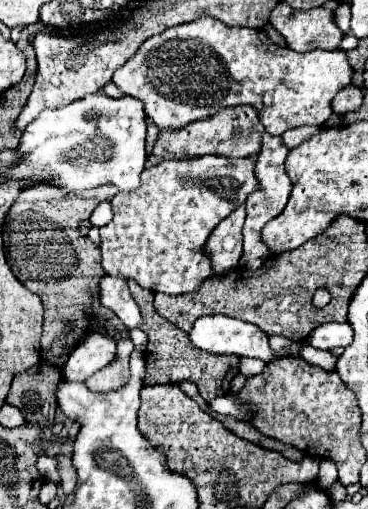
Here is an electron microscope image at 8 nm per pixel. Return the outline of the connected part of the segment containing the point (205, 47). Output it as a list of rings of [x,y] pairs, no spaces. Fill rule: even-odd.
[[[198,18],[188,24],[172,26],[158,36],[146,40],[134,58],[114,70],[112,82],[128,96],[144,102],[146,114],[154,124],[164,128],[182,128],[194,120],[214,116],[218,110],[228,106],[250,104],[258,110],[260,120],[272,136],[282,136],[286,130],[298,126],[324,126],[332,116],[332,98],[350,84],[352,68],[342,50],[310,50],[298,54],[290,48],[282,48],[270,42],[264,30],[254,28],[232,28],[216,18]]]

